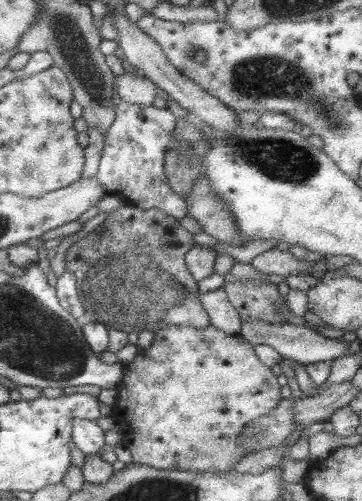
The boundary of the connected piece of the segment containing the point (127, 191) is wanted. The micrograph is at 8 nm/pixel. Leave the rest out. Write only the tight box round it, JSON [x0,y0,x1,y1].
[96,101,190,220]

